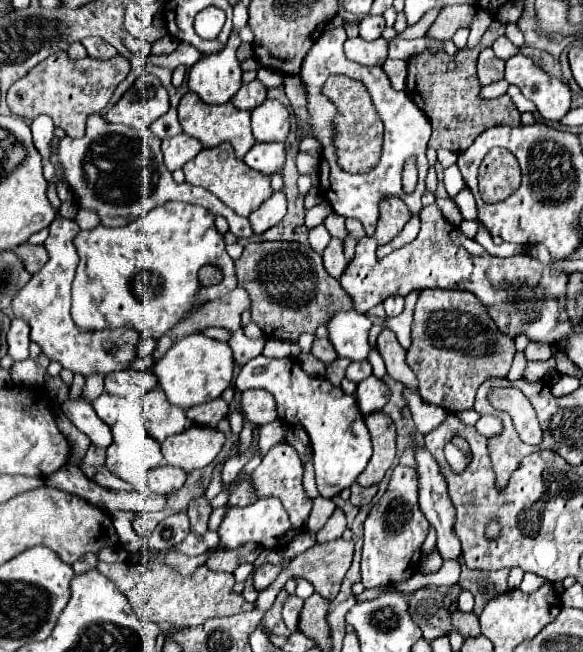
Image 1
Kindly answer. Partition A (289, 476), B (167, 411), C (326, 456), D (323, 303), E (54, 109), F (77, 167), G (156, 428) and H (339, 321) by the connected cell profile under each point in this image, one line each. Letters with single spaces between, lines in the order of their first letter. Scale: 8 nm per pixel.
A
B G
C
D
E
F
H

